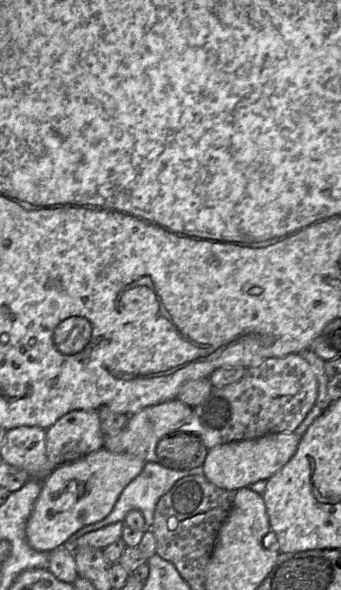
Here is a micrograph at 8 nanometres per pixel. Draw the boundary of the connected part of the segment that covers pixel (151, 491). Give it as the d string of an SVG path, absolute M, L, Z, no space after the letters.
M148 462L145 463L142 472L133 479L121 492L118 500L116 501L112 511L101 521L90 524L79 529L74 535L70 537L68 543L65 546L74 544L74 542L86 533L99 530L107 525L114 524L117 522L123 522L128 512L131 510L138 510L142 513L146 527L150 529L154 521L155 507L159 499L166 494L171 487L181 478L192 476L192 475L202 475L203 467L199 466L188 470L173 470L166 468L160 464Z

